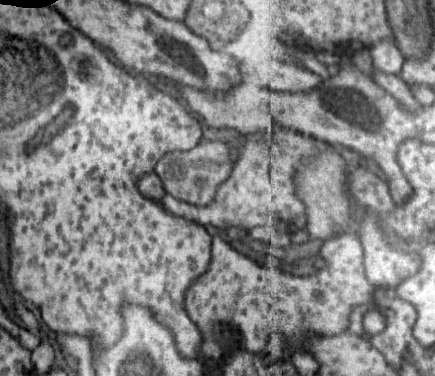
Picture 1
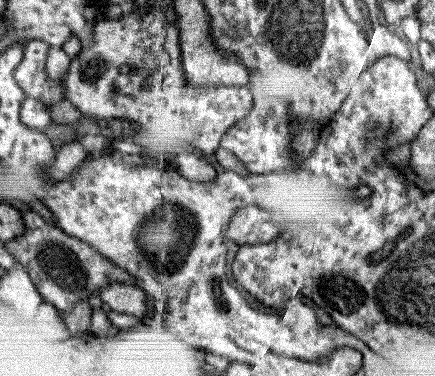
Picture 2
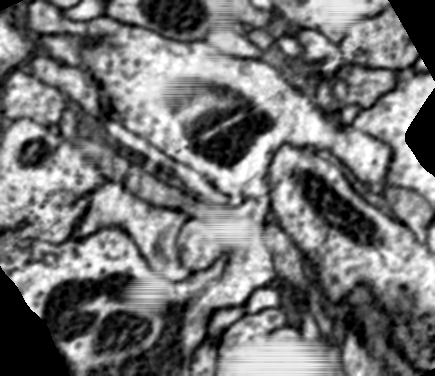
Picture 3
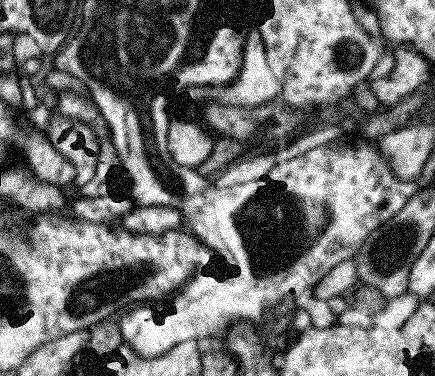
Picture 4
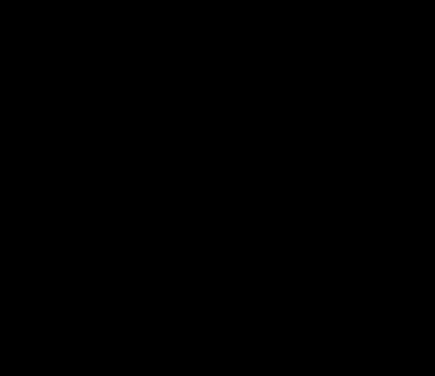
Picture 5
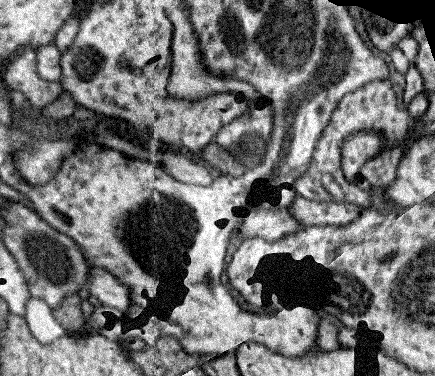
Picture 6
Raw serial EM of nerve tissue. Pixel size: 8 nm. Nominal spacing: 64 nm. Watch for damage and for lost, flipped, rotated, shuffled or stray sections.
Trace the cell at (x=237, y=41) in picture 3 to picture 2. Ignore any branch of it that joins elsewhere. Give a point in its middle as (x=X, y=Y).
(x=128, y=299)

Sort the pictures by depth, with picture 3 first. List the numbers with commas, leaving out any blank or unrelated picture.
3, 4, 6, 2, 1

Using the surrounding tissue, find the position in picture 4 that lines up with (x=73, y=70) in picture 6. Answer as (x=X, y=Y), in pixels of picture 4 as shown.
(x=361, y=66)

